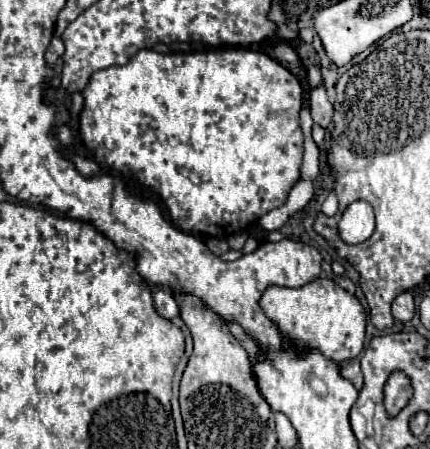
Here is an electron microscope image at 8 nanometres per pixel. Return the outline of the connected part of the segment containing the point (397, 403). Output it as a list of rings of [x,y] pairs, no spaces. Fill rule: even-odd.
[[[397,371],[389,375],[389,381],[383,389],[383,405],[389,417],[397,417],[397,413],[411,401],[413,397],[413,385],[409,385],[409,377],[405,373]]]

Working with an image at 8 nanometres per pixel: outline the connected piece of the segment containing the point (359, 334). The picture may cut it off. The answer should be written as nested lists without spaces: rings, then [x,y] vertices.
[[[315,279],[299,289],[269,287],[259,305],[265,315],[273,319],[279,329],[301,349],[319,349],[335,363],[355,359],[363,351],[367,323],[365,309],[355,295],[349,295],[331,279]]]

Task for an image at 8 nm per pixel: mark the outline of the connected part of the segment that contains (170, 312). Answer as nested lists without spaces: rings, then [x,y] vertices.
[[[159,289],[155,295],[153,295],[153,301],[155,301],[155,309],[161,317],[165,319],[173,319],[179,315],[179,303],[175,301],[173,293],[169,289]]]

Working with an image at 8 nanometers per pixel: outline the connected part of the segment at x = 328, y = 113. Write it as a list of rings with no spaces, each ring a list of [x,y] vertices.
[[[323,85],[311,89],[311,115],[317,125],[321,125],[325,129],[329,127],[331,117],[333,117],[333,105],[331,105]]]

